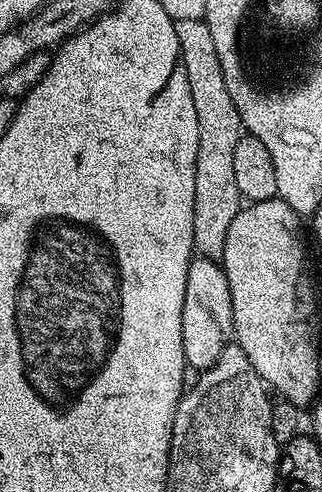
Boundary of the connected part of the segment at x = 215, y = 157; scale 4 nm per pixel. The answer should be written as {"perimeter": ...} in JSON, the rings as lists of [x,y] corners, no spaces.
{"perimeter":[[[205,19],[175,21],[175,36],[179,39],[187,84],[191,84],[191,100],[199,116],[193,248],[200,257],[219,260],[223,256],[223,244],[227,244],[227,228],[231,228],[231,220],[235,220],[243,205],[234,177],[235,146],[243,137],[243,127],[235,108],[235,100],[231,100],[231,92],[227,92],[227,80],[223,80],[223,68],[215,53],[211,28],[207,28]]]}

